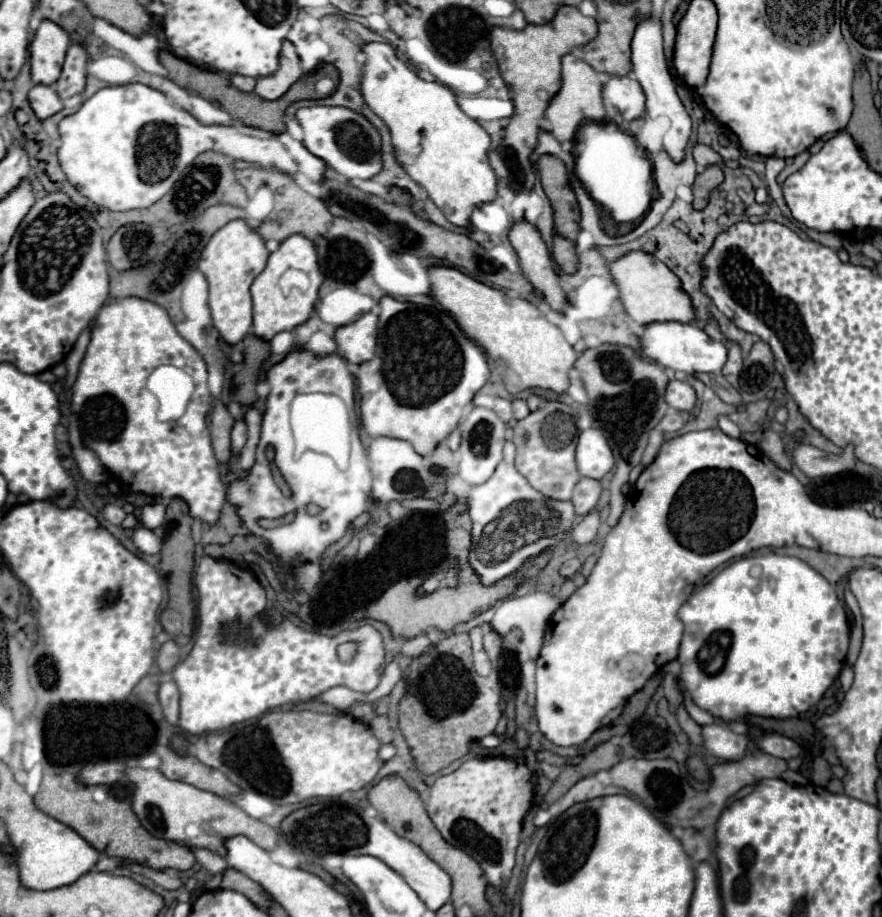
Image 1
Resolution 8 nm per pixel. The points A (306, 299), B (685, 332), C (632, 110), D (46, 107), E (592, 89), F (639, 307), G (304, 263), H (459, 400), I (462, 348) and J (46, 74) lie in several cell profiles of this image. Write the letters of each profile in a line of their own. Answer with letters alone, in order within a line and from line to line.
A G
B
C
D
E
F
H I
J

